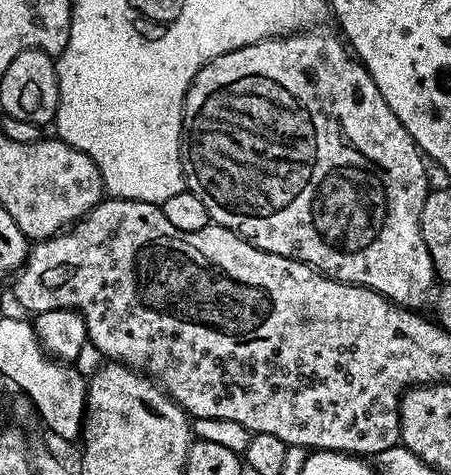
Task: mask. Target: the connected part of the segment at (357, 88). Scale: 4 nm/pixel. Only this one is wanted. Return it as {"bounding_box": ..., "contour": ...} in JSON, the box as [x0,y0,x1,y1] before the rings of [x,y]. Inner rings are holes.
{"bounding_box":[185,30,435,309],"contour":[[[302,30],[287,36],[272,36],[270,40],[260,40],[231,50],[199,69],[185,95],[185,183],[188,191],[203,198],[203,206],[207,206],[207,214],[212,223],[230,228],[236,236],[242,236],[248,244],[255,245],[259,250],[286,256],[292,260],[302,260],[324,276],[330,276],[332,280],[342,280],[345,284],[358,284],[370,288],[402,308],[424,309],[424,304],[428,300],[430,303],[435,292],[431,254],[427,250],[427,242],[423,242],[421,233],[423,202],[431,191],[429,176],[425,173],[426,157],[411,138],[411,134],[407,134],[403,122],[395,118],[391,106],[387,106],[383,94],[379,94],[379,86],[375,86],[364,64],[351,55],[350,49],[340,39],[337,41],[331,33],[321,31],[325,30]]]}

